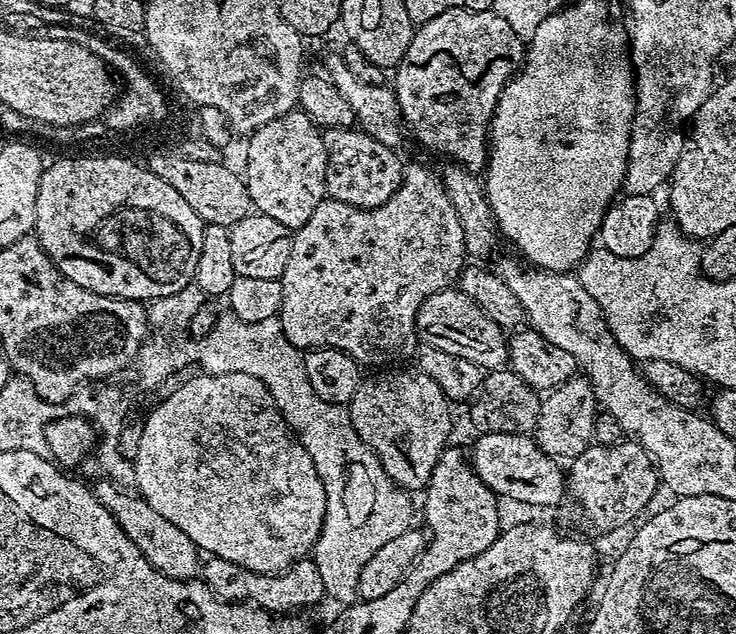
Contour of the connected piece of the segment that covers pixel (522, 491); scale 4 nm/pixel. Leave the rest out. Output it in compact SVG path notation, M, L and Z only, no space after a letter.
M485 432L475 438L477 440L472 448L472 456L470 452L470 467L497 497L505 501L517 500L518 503L529 504L532 508L552 508L566 500L566 476L563 471L560 473L561 465L553 457L547 456L531 435Z

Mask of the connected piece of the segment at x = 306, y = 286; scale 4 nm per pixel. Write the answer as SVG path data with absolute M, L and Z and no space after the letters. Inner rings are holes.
M408 164L404 169L404 180L398 186L398 190L382 206L377 208L351 208L346 202L338 202L331 198L325 198L320 205L310 214L310 218L302 227L295 229L290 246L290 258L287 259L285 272L279 278L282 286L282 306L280 307L279 322L284 331L284 336L294 347L307 350L310 348L337 348L350 358L354 358L361 366L373 364L374 369L380 370L385 366L396 366L407 358L415 357L418 347L416 335L416 319L418 310L430 294L438 294L442 290L453 287L460 279L460 272L466 263L464 250L464 231L462 222L442 186L439 175L435 171L423 168L420 164Z

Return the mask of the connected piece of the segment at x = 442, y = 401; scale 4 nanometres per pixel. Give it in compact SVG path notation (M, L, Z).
M392 368L363 379L346 406L355 432L380 459L385 475L397 487L421 491L449 443L454 426L451 403L432 378L417 368Z

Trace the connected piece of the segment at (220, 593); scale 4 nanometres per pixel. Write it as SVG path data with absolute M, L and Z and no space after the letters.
M208 556L202 564L202 579L208 589L222 600L251 602L273 614L292 614L304 610L300 608L308 608L326 596L322 574L318 574L318 566L312 558L298 560L284 572L269 574L246 570L246 566L226 562L226 558Z

